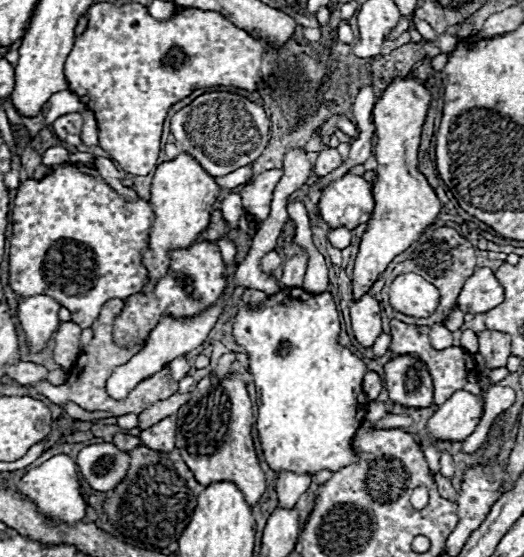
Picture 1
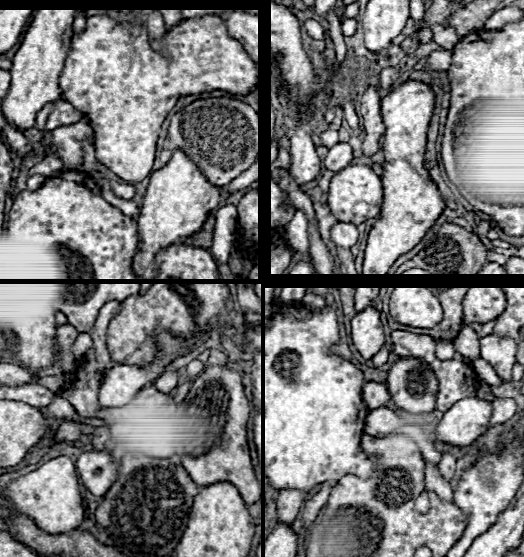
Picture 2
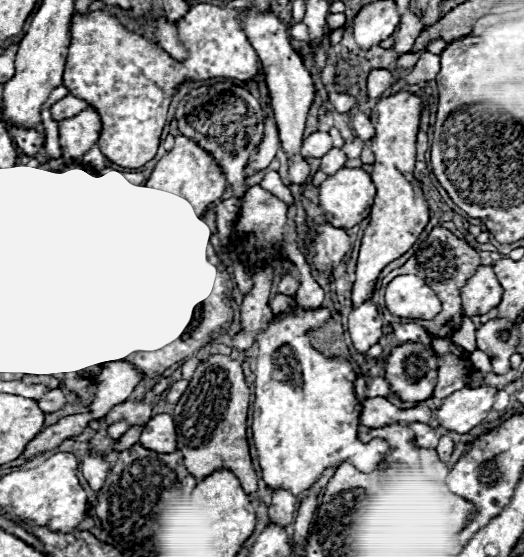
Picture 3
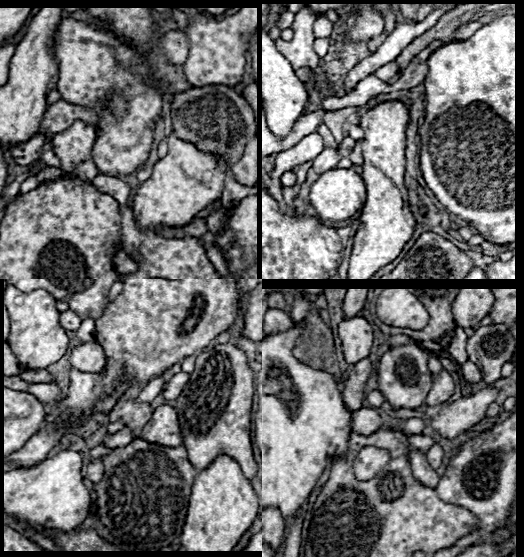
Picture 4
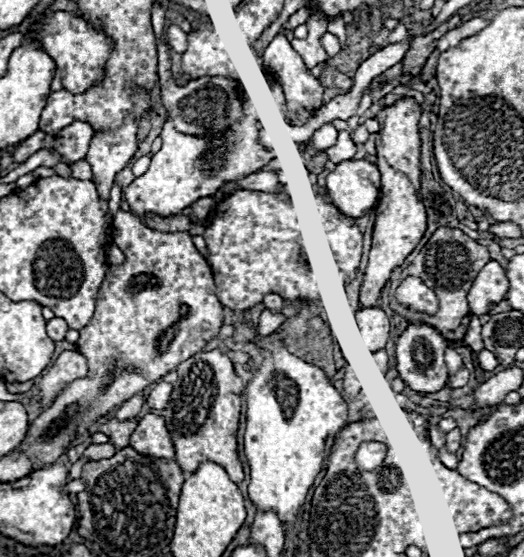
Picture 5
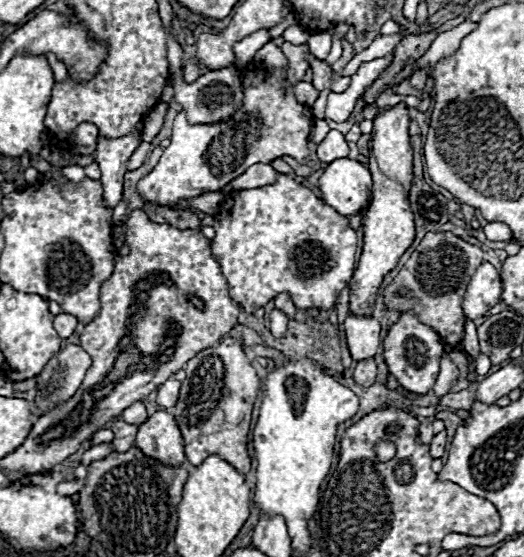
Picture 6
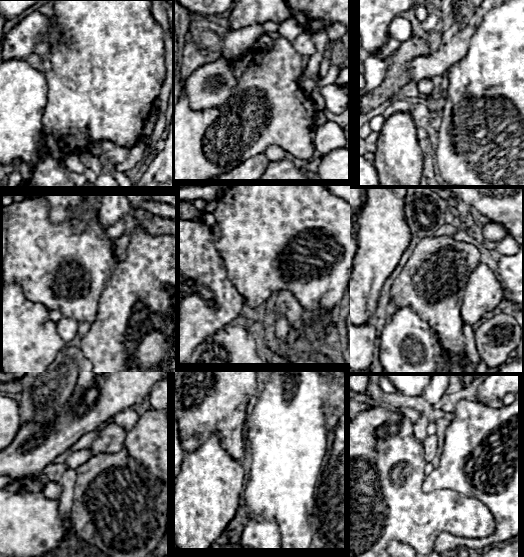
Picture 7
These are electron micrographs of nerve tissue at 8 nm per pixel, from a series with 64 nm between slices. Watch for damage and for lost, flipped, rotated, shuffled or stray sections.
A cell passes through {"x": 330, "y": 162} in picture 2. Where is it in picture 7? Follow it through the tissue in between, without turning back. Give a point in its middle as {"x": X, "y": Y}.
{"x": 330, "y": 136}

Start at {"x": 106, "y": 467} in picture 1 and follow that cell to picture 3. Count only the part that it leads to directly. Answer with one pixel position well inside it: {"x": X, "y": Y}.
{"x": 95, "y": 469}

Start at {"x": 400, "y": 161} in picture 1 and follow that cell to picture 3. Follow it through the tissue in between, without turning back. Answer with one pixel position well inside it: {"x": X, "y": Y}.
{"x": 400, "y": 215}

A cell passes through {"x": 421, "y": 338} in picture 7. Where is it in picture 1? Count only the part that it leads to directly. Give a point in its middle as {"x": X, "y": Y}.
{"x": 409, "y": 384}

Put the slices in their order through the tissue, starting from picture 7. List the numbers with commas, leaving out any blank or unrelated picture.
7, 6, 5, 4, 3, 2, 1

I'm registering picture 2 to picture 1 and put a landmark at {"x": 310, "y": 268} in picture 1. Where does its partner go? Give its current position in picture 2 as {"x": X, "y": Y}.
{"x": 319, "y": 263}

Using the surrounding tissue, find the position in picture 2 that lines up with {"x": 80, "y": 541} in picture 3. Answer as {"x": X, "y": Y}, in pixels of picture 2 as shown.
{"x": 79, "y": 546}

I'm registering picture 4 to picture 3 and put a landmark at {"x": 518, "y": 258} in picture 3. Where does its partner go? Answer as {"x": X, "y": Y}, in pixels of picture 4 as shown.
{"x": 509, "y": 261}

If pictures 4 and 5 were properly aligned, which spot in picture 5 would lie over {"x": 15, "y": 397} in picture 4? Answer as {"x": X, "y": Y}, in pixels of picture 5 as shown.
{"x": 4, "y": 406}

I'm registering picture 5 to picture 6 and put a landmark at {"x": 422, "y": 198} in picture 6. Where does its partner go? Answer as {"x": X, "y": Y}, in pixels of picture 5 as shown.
{"x": 430, "y": 195}

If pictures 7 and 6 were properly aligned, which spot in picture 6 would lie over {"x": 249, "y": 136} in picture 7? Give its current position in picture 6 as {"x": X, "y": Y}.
{"x": 250, "y": 143}

